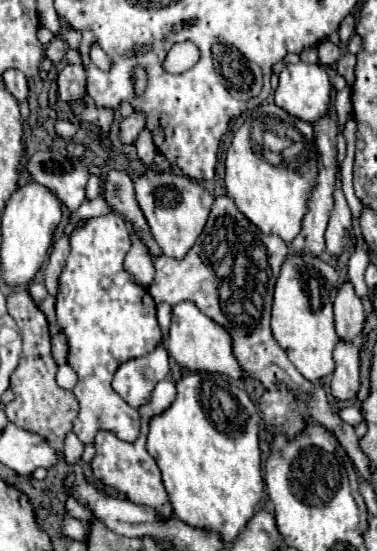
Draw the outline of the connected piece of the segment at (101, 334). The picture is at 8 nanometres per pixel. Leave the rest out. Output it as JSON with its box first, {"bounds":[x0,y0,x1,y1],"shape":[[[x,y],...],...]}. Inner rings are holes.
{"bounds":[56,213,162,445],"shape":[[[106,213],[86,219],[82,227],[70,233],[70,253],[60,273],[56,317],[68,339],[68,363],[78,373],[74,395],[80,401],[80,413],[74,421],[74,433],[84,445],[94,443],[100,429],[114,433],[122,441],[136,441],[140,415],[114,393],[110,381],[120,363],[152,353],[162,341],[154,299],[144,287],[136,285],[122,267],[128,249],[130,235],[120,215]],[[102,277],[112,279],[112,289],[100,287]]]}

